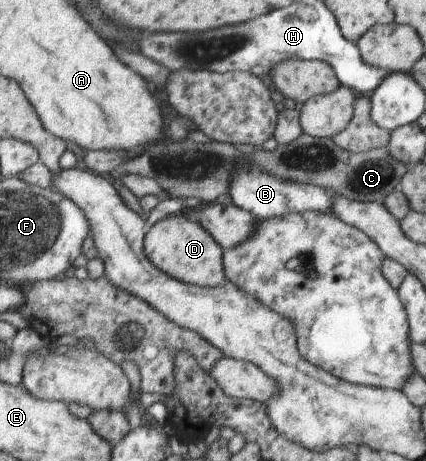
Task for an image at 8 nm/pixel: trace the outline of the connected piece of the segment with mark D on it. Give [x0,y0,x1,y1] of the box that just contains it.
[145,215,227,288]

